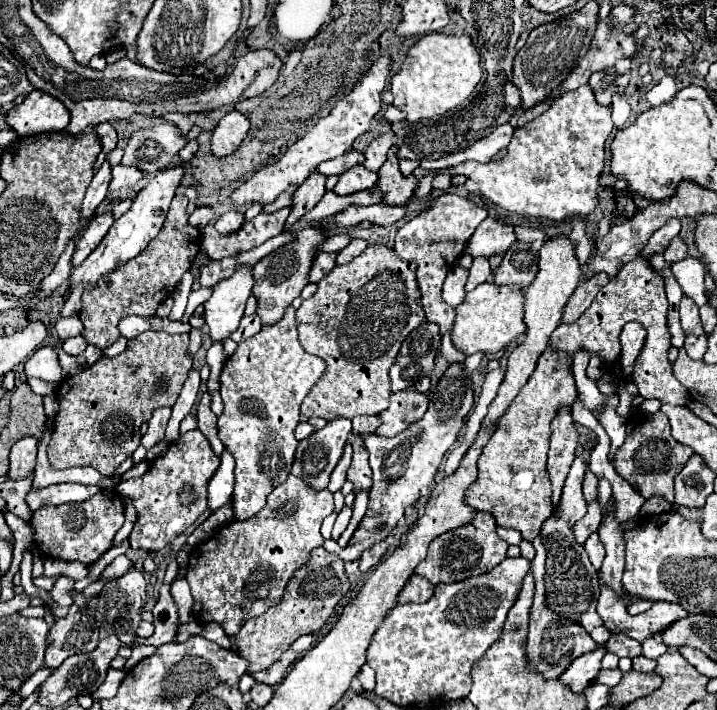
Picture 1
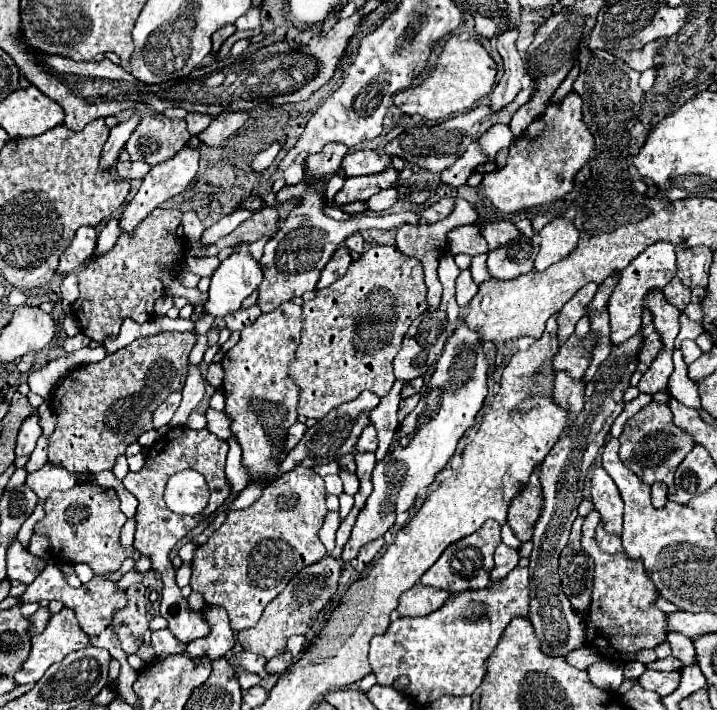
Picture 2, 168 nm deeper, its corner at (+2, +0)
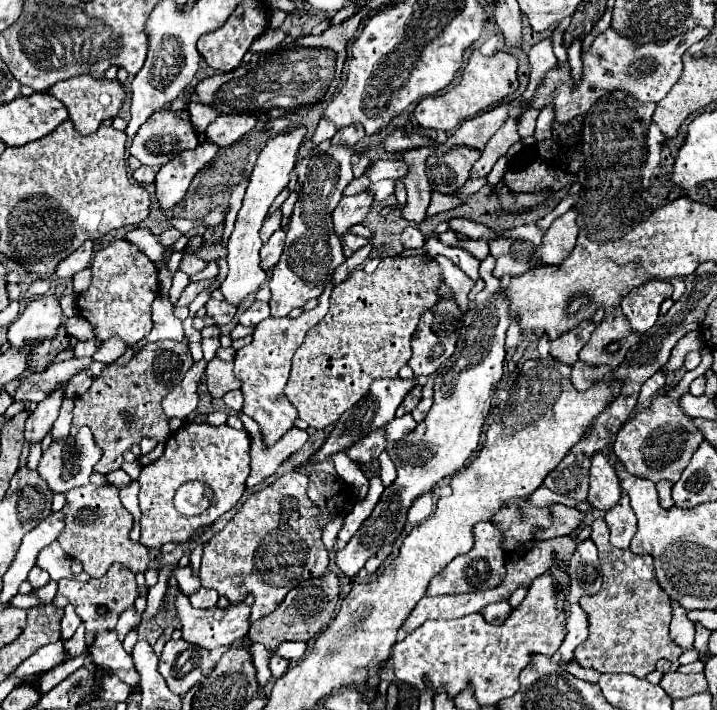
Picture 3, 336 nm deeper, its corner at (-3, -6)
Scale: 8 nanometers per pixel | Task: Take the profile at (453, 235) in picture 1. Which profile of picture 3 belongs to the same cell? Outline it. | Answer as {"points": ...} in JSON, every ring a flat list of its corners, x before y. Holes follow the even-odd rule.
{"points":[[407,227,401,233,401,243,405,249,423,249,425,247,425,239,423,239,421,231,415,227]]}

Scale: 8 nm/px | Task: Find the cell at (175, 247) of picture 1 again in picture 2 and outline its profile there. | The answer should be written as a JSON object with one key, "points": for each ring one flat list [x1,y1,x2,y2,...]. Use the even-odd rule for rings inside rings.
{"points":[[154,209,134,231,132,235,128,233,122,233,116,241,116,245,100,255,100,257,94,257,92,261,88,261,80,271,78,271,78,277,80,277,80,295,78,299,74,301,72,305,72,313,76,315,76,319,80,321,80,327,82,327,82,333,86,337,90,337,92,341,98,341,102,343,108,335,114,337,118,331,120,331,120,325,126,317,134,319,136,323,146,323,148,319,154,317,154,303,158,297,164,295,164,285,162,281,158,279,160,277,160,263,164,263,164,269,166,271,172,271,174,263,178,263,182,257,184,257,184,239,180,239,176,235,176,229,180,225,180,219,182,219,182,213,178,209]]}

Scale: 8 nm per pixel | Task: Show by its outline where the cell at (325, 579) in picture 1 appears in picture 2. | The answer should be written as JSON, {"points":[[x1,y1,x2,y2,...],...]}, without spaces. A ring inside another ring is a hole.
{"points":[[326,555,320,563,304,567,288,585,286,589,264,609,260,621,238,633,238,641,246,651,260,653,266,659,272,659,276,653,284,651,284,645,290,635,306,635,314,623,314,619,320,615,320,611,328,605,330,597,338,589,340,579,340,561]]}

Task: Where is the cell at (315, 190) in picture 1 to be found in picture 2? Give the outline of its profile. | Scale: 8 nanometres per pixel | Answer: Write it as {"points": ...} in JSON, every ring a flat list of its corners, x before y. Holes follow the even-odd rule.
{"points":[[328,143,328,145,324,145,324,149,320,153,308,155,306,179,330,179,332,175,336,175,346,153,348,153,346,145]]}

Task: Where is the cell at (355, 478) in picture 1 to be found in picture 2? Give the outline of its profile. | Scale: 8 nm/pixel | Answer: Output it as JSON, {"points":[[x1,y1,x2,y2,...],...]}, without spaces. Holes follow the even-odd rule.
{"points":[[368,425,356,445,358,451,376,451,378,447,378,435,376,435,376,427,374,425]]}

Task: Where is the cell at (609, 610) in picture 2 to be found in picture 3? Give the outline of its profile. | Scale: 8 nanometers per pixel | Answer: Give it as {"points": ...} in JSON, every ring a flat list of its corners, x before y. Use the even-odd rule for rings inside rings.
{"points":[[601,517,591,527,591,541,599,549,603,587,599,593,579,599,579,605,589,617,589,637,575,649,575,661,581,667,593,667,601,673,631,673,643,679,655,671,659,659,677,661,683,653,669,639,671,599,659,587,649,555,621,553,621,549,609,545,609,527]]}

